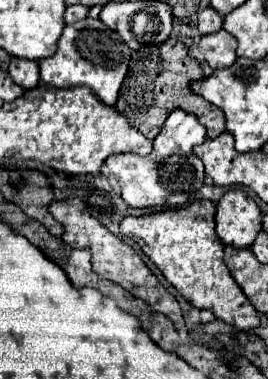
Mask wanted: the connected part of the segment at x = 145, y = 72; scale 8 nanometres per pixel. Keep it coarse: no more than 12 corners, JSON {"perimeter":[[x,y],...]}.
{"perimeter":[[180,40],[130,58],[116,110],[150,140],[176,108],[216,138],[222,110],[190,90],[204,76]]}

